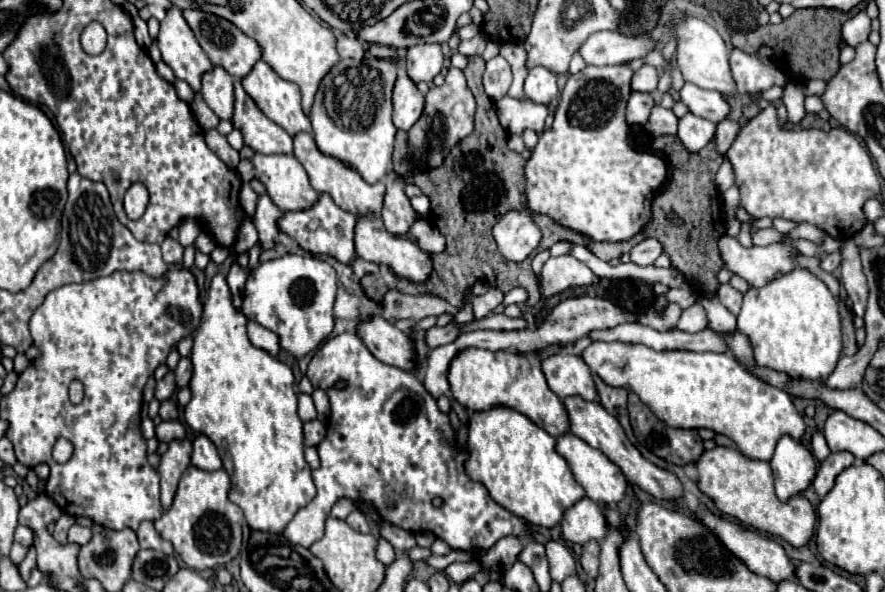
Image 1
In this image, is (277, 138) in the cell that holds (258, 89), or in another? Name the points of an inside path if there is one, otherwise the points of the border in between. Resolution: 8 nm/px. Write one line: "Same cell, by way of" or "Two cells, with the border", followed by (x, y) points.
Two cells, with the border (241, 79), (245, 92), (251, 96), (255, 104), (265, 113), (265, 116), (268, 116), (275, 124), (281, 126), (283, 130), (286, 130), (293, 137)

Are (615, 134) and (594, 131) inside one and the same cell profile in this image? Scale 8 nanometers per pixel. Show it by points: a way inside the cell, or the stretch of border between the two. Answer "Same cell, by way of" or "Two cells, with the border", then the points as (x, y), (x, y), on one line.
Same cell, by way of (606, 132)

